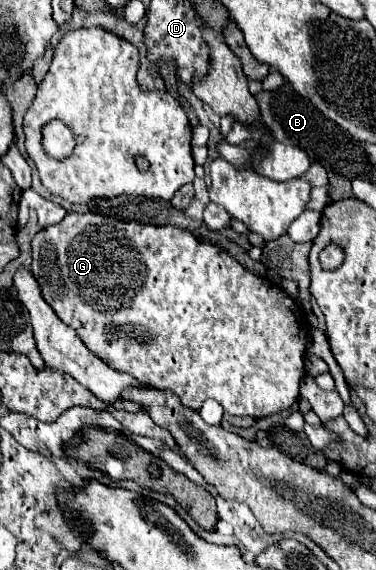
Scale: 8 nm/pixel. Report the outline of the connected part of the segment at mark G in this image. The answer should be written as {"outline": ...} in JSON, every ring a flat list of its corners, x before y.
{"outline":[[89,211,89,213,67,213,65,219,63,219,59,225,43,227,43,229,33,237,33,241,31,241,31,253,33,253,33,277,35,277,35,281,39,283,39,289,41,289,43,299,51,305,51,309,57,313,57,317,59,317,67,327,75,329,77,335,81,337,81,341,85,343,85,347,87,347,91,353,95,353,101,361,105,361,109,367,113,367,115,371,129,373,129,375,133,375,135,379,139,379,141,383,147,383,147,385,151,385,151,387,167,389,167,391,175,393,175,395,179,397,179,401,181,401,183,407,189,407,189,409,195,409,195,411,201,409,201,405,203,405,205,399,215,399,215,401,219,401,219,403,223,405,223,409,225,409,229,415,237,415,237,417,245,417,245,415,247,415,247,417,253,417,253,419,261,419,261,417,279,413,279,411,283,411,283,409,289,409,289,407,297,401,297,397,299,397,299,381,301,381,303,375,305,375,305,361,303,361,303,359,305,359,305,343,307,343,307,329,309,329,309,327,307,327,305,315,301,315,301,313,297,311,295,301,293,301,289,295,285,295,279,287,267,285,267,283,271,283,271,281,265,281,265,279,253,275,251,271,247,271,239,261,235,261,235,259,233,259,225,249,221,249,219,245,211,245,211,243,199,241,191,231,181,229,181,227,175,227,175,225,143,225,143,223,137,223,137,221,121,221,121,219,105,217,105,215,91,213,91,211]]}

